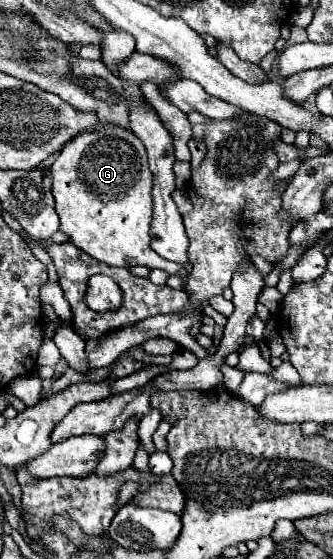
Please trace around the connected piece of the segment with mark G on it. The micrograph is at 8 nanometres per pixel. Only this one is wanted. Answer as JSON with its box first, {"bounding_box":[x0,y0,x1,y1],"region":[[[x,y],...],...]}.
{"bounding_box":[50,125,182,275],"region":[[[106,125],[102,131],[82,133],[66,143],[60,151],[60,157],[50,167],[52,175],[52,193],[56,199],[56,213],[60,215],[60,233],[68,235],[68,241],[90,257],[114,265],[114,267],[132,267],[144,265],[148,269],[164,269],[174,275],[182,271],[182,265],[170,263],[158,257],[150,249],[150,219],[152,219],[152,175],[148,169],[146,149],[142,141],[128,129],[118,125]]]}

